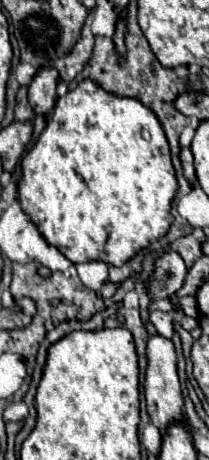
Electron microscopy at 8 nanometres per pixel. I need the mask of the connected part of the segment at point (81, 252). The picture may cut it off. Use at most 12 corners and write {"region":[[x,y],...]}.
{"region":[[90,79],[24,155],[22,211],[76,263],[166,235],[168,141]]}

